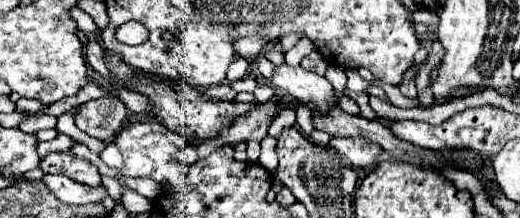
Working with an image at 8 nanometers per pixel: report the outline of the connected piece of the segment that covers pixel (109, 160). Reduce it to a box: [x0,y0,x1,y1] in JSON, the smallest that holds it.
[101,142,123,170]

